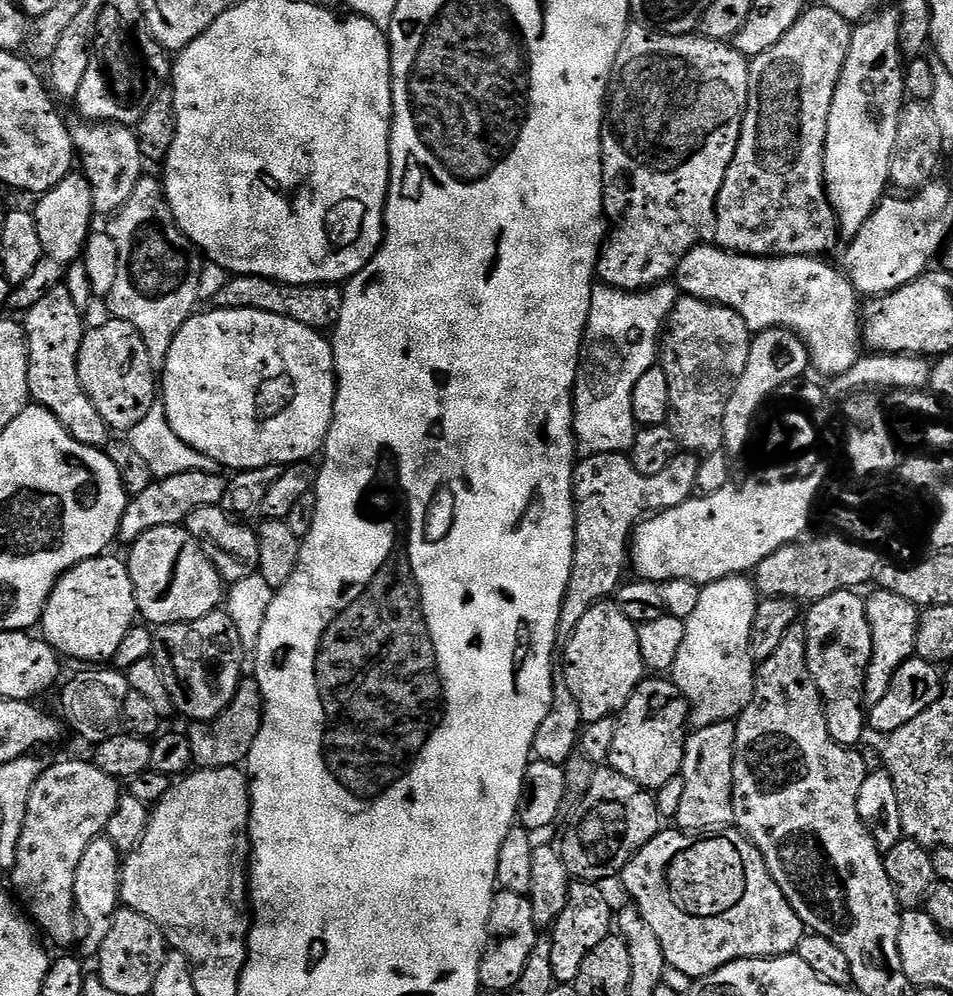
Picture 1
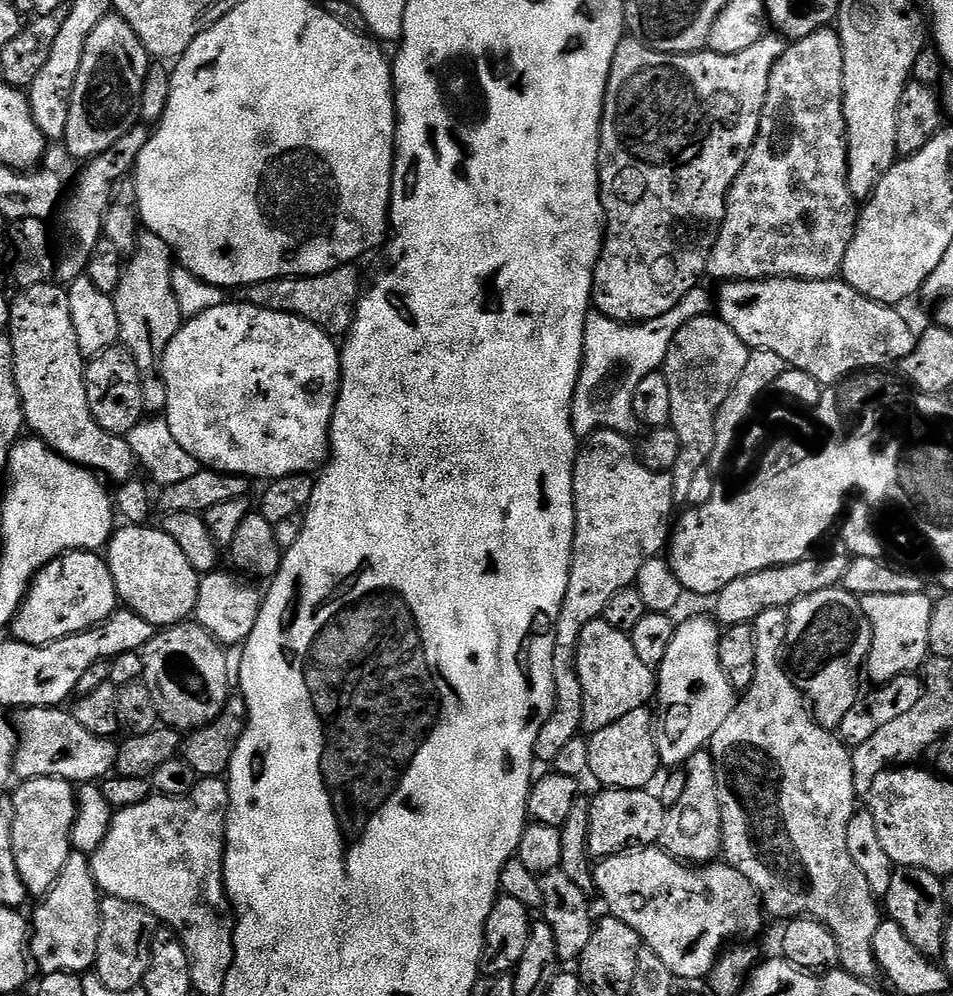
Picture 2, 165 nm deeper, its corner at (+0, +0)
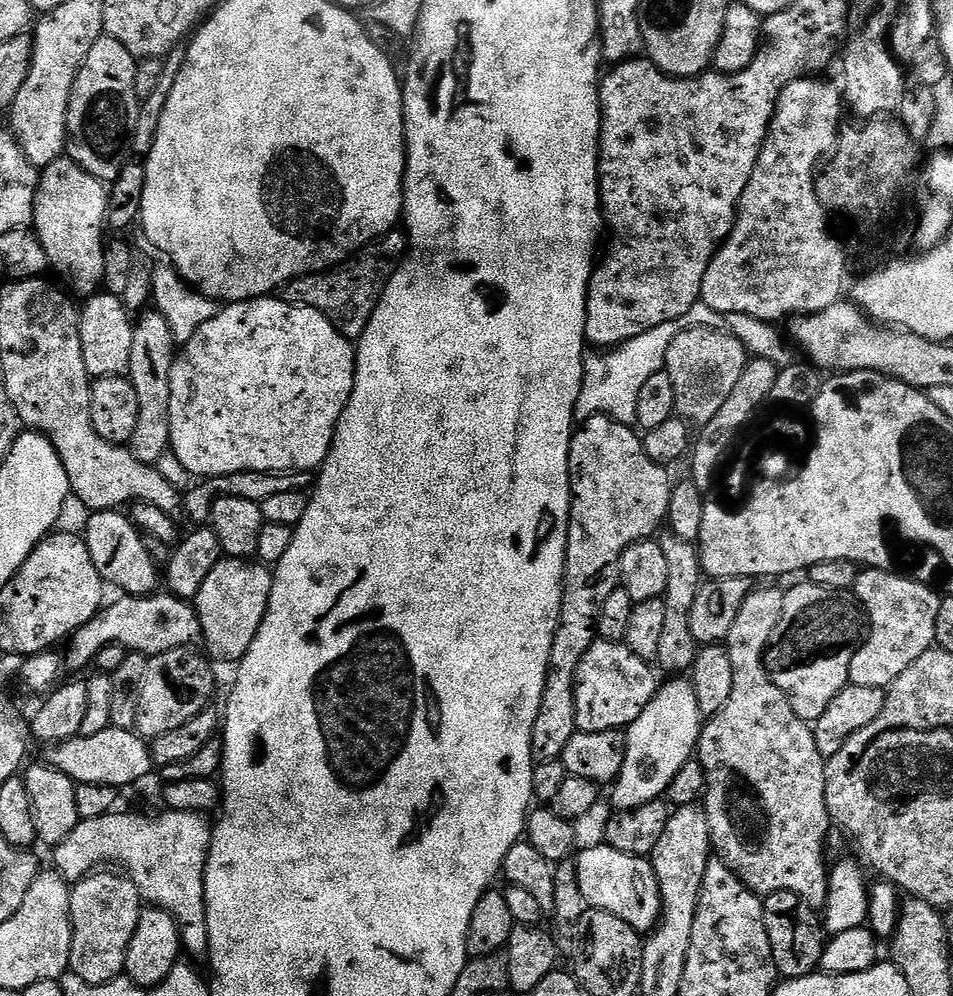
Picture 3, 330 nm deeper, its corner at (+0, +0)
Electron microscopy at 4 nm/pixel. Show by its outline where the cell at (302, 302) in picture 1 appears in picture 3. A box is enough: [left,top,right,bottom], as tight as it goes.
[282,250,389,341]

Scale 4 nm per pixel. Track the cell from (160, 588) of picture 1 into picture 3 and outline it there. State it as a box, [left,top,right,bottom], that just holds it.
[82,510,158,596]

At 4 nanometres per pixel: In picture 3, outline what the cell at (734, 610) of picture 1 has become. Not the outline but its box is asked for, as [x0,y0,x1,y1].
[611,678,702,812]

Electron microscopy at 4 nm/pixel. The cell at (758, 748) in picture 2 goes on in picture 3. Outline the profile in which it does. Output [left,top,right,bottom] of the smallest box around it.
[698,587,830,906]

